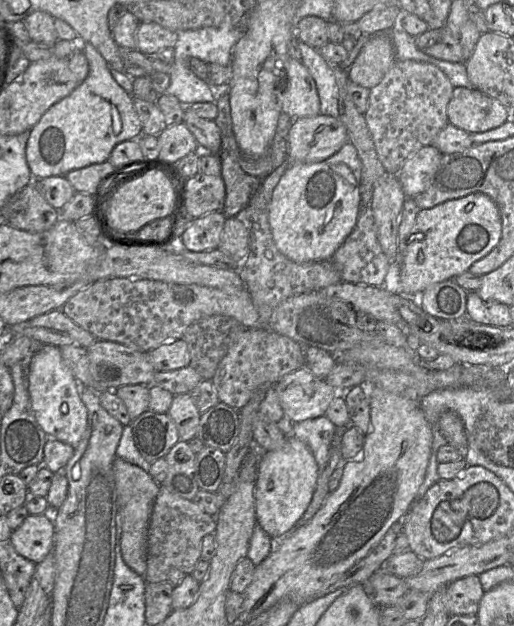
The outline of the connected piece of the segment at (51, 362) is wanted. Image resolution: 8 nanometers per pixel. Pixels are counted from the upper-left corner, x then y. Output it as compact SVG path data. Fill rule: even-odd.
M40 346L30 358L28 380L31 407L40 427L49 438L75 448L86 430L88 412L80 396L81 384L64 362L59 347Z

